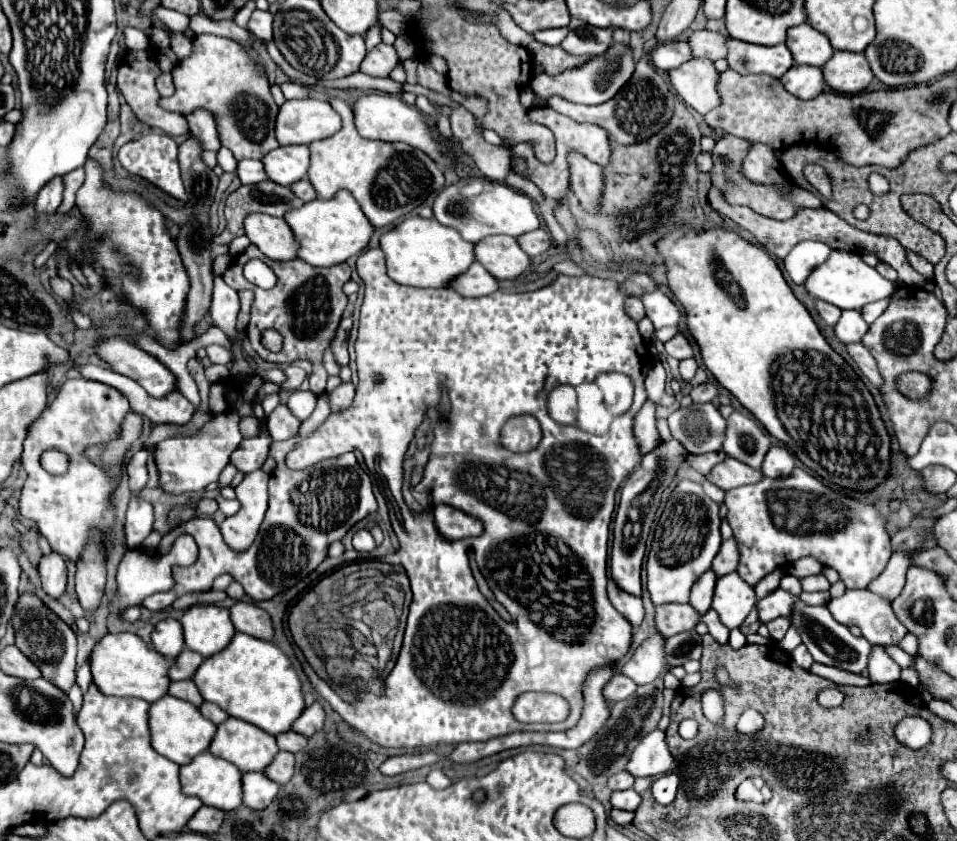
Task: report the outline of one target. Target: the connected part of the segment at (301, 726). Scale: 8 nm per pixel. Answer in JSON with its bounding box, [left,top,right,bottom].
[293,701,325,737]

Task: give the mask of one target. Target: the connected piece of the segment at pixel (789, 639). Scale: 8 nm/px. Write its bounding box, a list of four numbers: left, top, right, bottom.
[777,627,801,651]

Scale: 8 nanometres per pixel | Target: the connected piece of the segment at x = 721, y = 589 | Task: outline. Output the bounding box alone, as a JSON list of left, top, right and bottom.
[713,571,755,629]

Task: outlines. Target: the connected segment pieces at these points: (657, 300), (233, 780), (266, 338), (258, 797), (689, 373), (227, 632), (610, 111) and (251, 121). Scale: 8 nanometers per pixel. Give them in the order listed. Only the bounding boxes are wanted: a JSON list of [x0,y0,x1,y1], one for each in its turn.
[[641,291,681,329],[181,751,241,811],[263,329,281,351],[243,773,279,809],[679,359,697,381],[181,605,235,657],[547,55,675,145],[159,35,279,161]]

